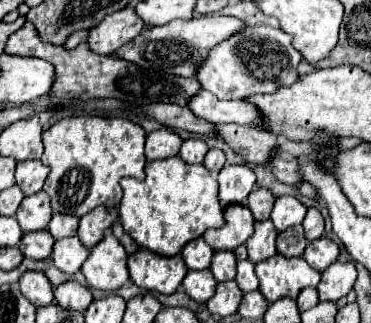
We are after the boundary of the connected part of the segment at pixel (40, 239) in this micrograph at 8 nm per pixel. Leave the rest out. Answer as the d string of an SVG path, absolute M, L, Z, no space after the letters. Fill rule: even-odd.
M43 229L43 231L25 233L21 237L19 249L29 259L47 259L51 255L51 251L53 251L53 243L55 243L55 239L51 237L51 233Z

